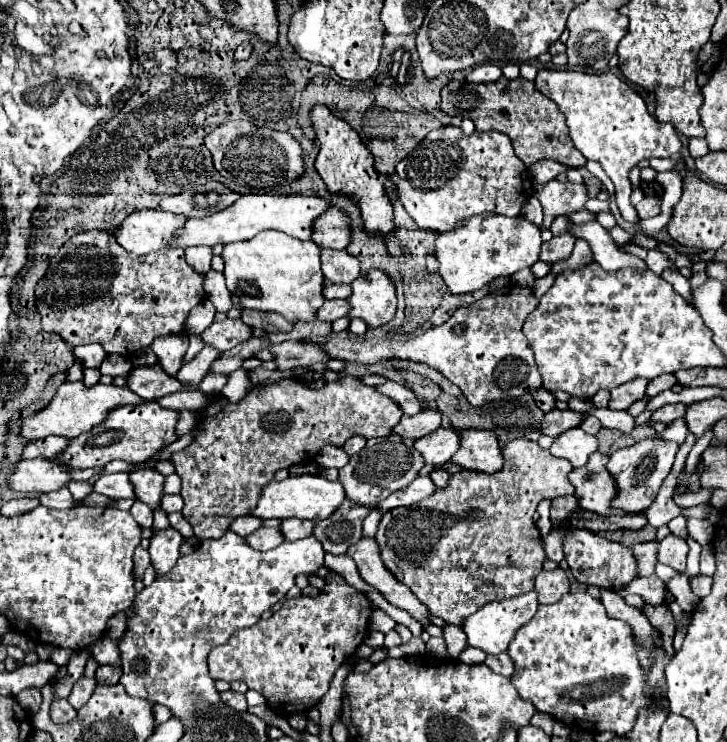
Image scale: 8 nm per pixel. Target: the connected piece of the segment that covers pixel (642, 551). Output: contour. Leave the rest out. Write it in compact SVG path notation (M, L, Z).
M643 542L643 544L635 544L633 546L633 554L637 556L637 562L641 566L639 576L651 576L655 572L655 564L657 564L657 548L659 542Z

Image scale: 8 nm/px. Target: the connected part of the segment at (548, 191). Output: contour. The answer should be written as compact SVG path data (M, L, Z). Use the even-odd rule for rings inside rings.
M551 180L543 186L535 184L535 198L543 206L543 214L545 214L543 226L549 228L557 216L583 210L589 200L589 192L587 192L585 184Z

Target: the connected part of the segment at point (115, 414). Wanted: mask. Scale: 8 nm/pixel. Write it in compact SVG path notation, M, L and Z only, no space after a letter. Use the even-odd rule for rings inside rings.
M157 402L115 408L109 414L109 420L105 420L105 424L99 424L97 428L73 438L69 442L69 448L61 454L61 458L69 460L69 464L73 464L73 468L105 466L111 460L143 464L147 460L151 460L161 448L165 448L177 440L177 420L179 420L179 410L161 408Z

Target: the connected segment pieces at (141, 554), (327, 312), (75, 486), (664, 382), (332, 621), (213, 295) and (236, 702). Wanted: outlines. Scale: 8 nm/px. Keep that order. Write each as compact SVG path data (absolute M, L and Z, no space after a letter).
M141 546L135 550L135 568L133 568L133 574L135 574L135 580L141 580L145 570L149 568L149 552L143 550Z
M325 300L325 304L317 310L317 318L325 322L335 322L337 318L349 316L349 310L351 310L349 300Z
M73 480L73 484L69 486L69 492L73 494L75 504L83 504L83 500L93 492L93 488L91 488L89 482L75 482L75 480Z
M657 376L657 378L653 378L653 380L649 382L649 386L647 386L647 396L653 398L653 396L657 396L659 392L669 390L673 384L677 384L675 376Z
M331 572L317 598L287 598L271 618L233 632L227 644L213 648L209 674L213 680L243 680L251 690L261 692L269 708L281 716L307 712L329 692L337 668L363 644L373 608L365 594Z
M211 269L205 274L204 290L206 299L210 299L218 312L227 313L232 308L231 292L227 289L222 272Z
M228 690L221 692L220 697L227 706L238 712L245 712L248 709L247 700L244 694Z

